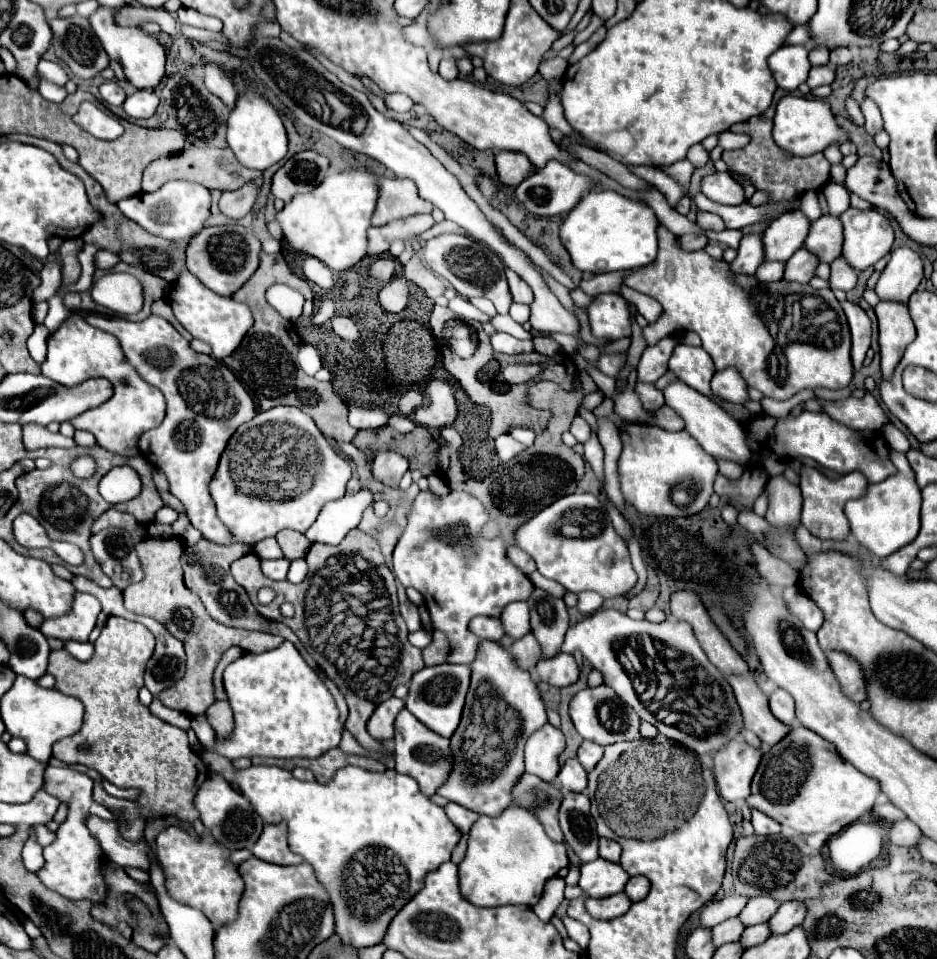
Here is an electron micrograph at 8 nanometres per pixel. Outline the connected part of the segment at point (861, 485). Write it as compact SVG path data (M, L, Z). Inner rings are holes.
M801 467L799 475L799 487L803 493L803 511L801 511L801 525L805 525L811 535L819 539L833 539L833 541L843 541L849 535L849 521L843 513L843 505L847 499L859 499L867 491L867 479L863 473L853 471L843 477L831 479L823 475L815 467Z

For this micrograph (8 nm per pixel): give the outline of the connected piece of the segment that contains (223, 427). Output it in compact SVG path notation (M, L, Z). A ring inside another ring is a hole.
M83 313L83 317L93 327L115 335L121 343L125 359L135 367L143 381L161 389L165 395L167 415L159 427L143 433L139 451L153 467L165 473L169 493L183 503L191 525L199 529L205 539L229 545L229 531L215 515L215 503L207 485L235 429L257 415L249 393L221 361L191 351L189 341L185 341L173 325L159 315L149 315L139 323L117 317L107 319L95 313Z

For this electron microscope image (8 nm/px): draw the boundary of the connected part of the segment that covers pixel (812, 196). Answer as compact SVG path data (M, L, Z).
M807 191L807 193L801 197L799 211L801 211L805 217L809 217L809 221L815 221L815 219L821 217L821 207L819 207L817 193L815 193L815 191Z

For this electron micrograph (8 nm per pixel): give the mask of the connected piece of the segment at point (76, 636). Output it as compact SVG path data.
M77 591L71 613L65 613L63 617L45 619L39 629L45 637L57 637L61 641L87 641L99 613L99 601L93 595Z

